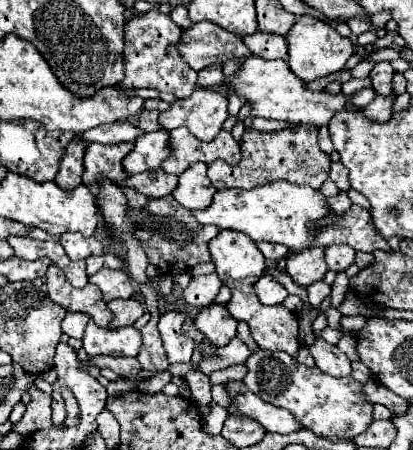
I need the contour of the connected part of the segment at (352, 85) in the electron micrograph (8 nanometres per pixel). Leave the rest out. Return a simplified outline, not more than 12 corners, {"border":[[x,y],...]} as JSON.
{"border":[[355,79],[343,83],[343,93],[351,95],[359,89],[371,87],[371,79]]}

